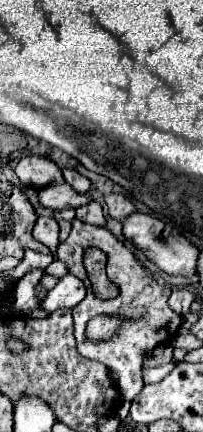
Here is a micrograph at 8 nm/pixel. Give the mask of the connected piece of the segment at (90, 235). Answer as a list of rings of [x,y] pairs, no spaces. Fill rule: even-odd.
[[[73,219],[73,229],[65,243],[57,247],[57,257],[69,265],[69,273],[80,278],[86,286],[86,297],[73,307],[73,325],[75,325],[75,339],[77,339],[77,351],[85,355],[91,361],[105,363],[109,369],[113,369],[119,375],[119,393],[123,399],[133,401],[145,384],[161,382],[170,372],[175,363],[165,363],[159,367],[153,367],[142,371],[143,353],[149,349],[155,349],[161,343],[167,343],[175,337],[181,325],[181,315],[169,309],[167,299],[171,295],[171,289],[167,285],[159,285],[153,277],[143,275],[143,265],[135,259],[135,255],[113,237],[113,233],[105,227],[95,227],[85,221]],[[87,247],[99,247],[107,255],[107,277],[119,285],[121,293],[113,301],[103,301],[93,295],[84,263],[84,251]],[[97,315],[109,315],[109,317],[123,317],[125,323],[121,323],[119,333],[113,335],[107,341],[91,341],[85,335],[85,327],[91,317]],[[147,335],[147,337],[145,337]]]

